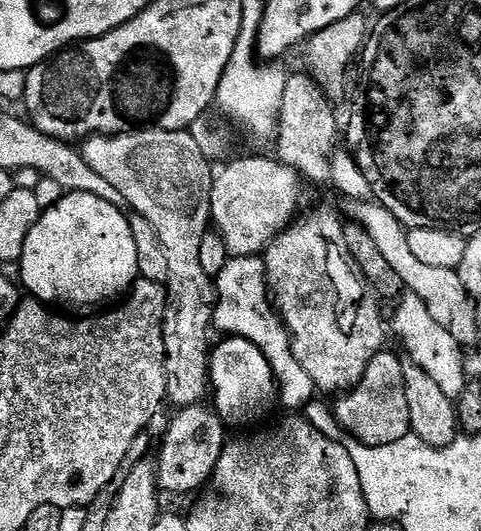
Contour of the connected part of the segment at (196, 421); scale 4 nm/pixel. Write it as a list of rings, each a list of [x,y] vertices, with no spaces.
[[[209,404],[188,405],[177,410],[178,413],[170,421],[166,434],[162,437],[162,446],[158,449],[158,488],[170,493],[197,494],[202,484],[209,482],[216,471],[216,463],[220,463],[220,455],[224,451],[228,434],[227,426]]]

